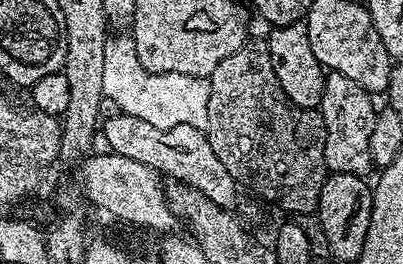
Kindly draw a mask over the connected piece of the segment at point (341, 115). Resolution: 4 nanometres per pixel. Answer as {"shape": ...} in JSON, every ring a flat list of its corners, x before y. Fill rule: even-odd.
{"shape":[[338,71,326,74,319,110,325,122,325,166,330,172,364,176,365,170,374,166,371,133,377,120,378,108,373,107,373,99,374,96,351,81,351,77,343,77,343,73]]}

